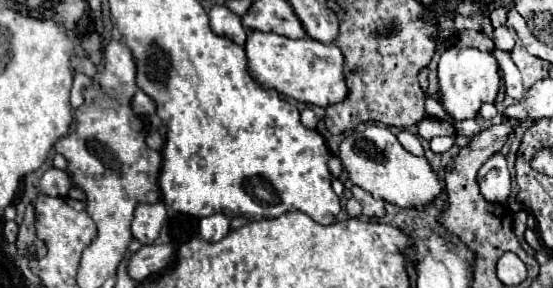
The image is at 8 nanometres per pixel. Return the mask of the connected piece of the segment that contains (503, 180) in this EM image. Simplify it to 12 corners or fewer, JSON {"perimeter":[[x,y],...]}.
{"perimeter":[[492,155],[478,171],[480,195],[506,203],[510,171],[504,155]]}

